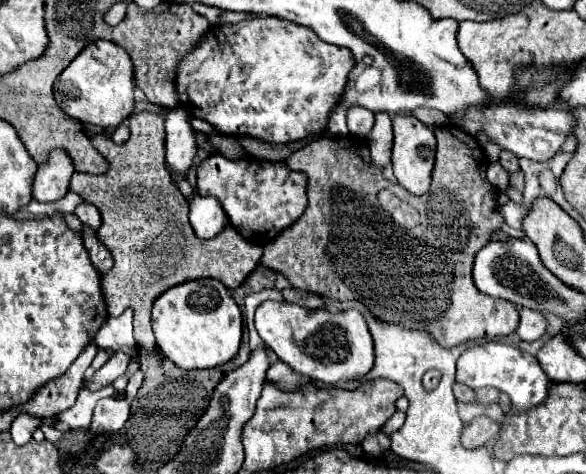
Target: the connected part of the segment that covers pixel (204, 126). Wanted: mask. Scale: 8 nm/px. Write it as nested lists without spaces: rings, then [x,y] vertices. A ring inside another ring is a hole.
[[[192,117],[190,119],[190,123],[192,123],[192,127],[196,129],[196,131],[200,131],[200,133],[208,133],[208,135],[220,135],[220,131],[216,129],[216,127],[212,127],[208,121],[204,121],[204,119],[198,119],[198,117]]]

